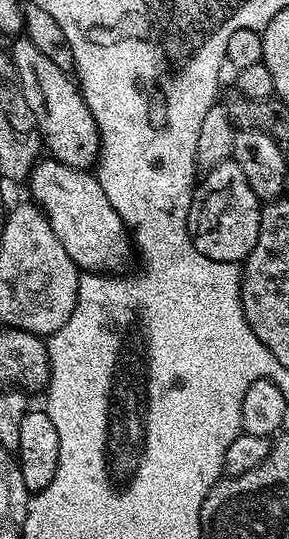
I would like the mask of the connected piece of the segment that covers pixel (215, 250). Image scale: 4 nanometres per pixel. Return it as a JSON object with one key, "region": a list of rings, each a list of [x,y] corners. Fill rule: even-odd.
{"region":[[[226,160],[203,175],[196,185],[187,217],[193,248],[197,248],[201,256],[209,256],[209,260],[242,264],[257,244],[261,200],[253,188],[249,188],[249,180],[234,160]]]}

